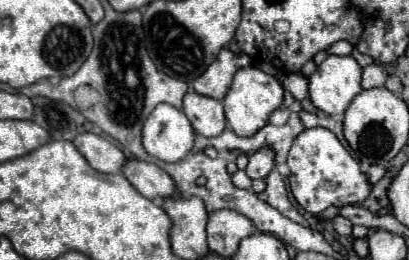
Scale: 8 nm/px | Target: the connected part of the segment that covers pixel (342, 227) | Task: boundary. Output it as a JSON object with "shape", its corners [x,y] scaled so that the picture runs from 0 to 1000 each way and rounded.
{"shape":[[[824,823],[809,854],[814,854],[814,877],[819,877],[824,900],[834,900],[834,908],[853,908],[853,900],[858,900],[858,869],[863,869],[863,862],[858,862],[848,838],[839,838],[834,823]]]}

